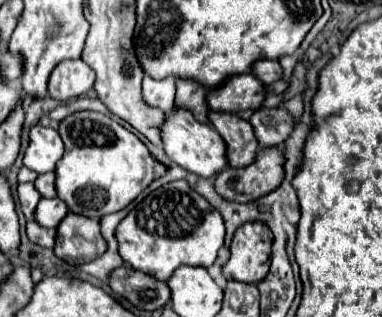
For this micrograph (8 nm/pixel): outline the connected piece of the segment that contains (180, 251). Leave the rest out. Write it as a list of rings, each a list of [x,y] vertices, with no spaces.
[[[176,180],[160,186],[138,202],[116,228],[116,240],[120,256],[128,266],[166,282],[182,264],[214,264],[224,244],[224,222],[218,210],[194,192],[186,180]]]

